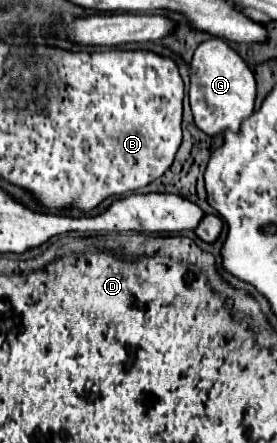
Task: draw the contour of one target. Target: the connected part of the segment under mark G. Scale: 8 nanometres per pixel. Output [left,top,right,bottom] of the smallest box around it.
[190,38,256,136]

